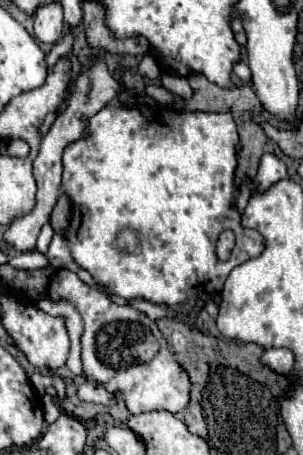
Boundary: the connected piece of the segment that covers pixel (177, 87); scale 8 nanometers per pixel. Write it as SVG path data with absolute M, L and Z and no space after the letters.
M165 74L165 76L161 78L161 84L163 84L171 94L181 96L183 100L189 100L189 98L193 96L193 90L191 90L187 78L177 78L177 76L169 76L169 74Z

